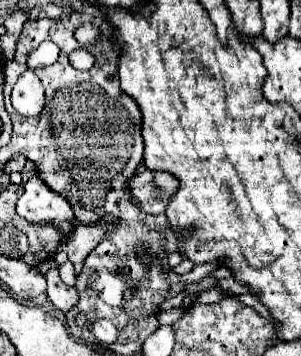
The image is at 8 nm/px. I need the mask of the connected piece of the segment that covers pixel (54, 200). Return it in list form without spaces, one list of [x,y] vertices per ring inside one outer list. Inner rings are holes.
[[[30,178],[24,186],[24,193],[16,204],[16,212],[37,226],[55,226],[65,236],[75,230],[75,216],[71,204],[55,194],[41,178]]]

